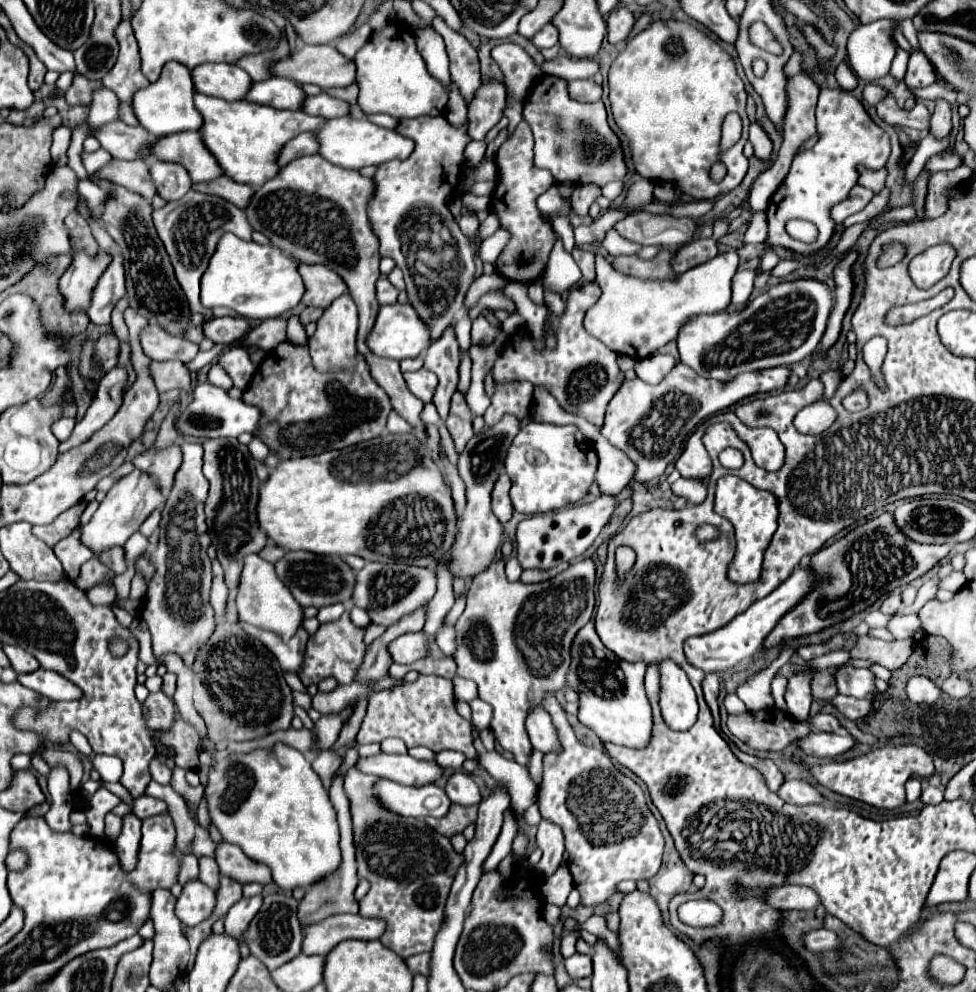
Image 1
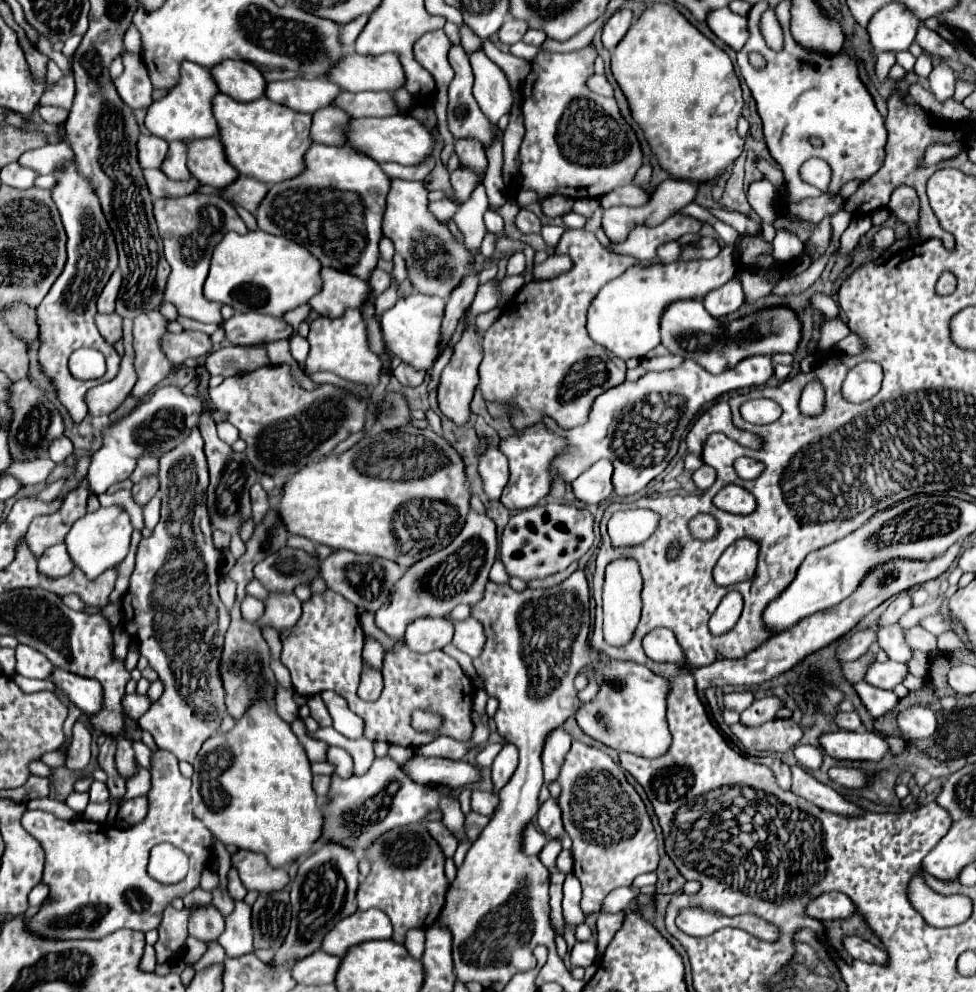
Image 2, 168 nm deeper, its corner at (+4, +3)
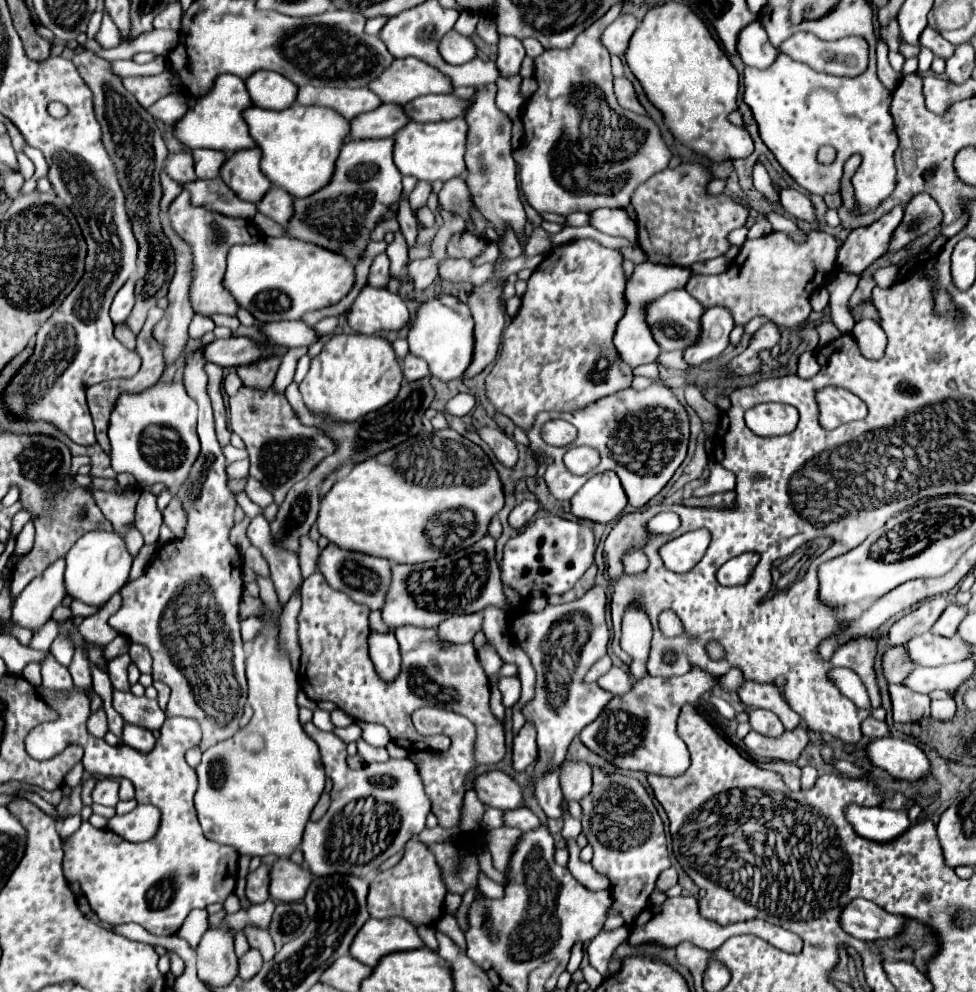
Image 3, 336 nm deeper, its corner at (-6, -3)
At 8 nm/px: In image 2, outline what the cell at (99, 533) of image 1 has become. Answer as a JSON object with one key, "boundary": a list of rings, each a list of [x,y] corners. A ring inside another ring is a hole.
{"boundary":[[[110,506],[110,508],[100,508],[98,512],[86,514],[80,520],[76,520],[64,542],[74,566],[80,568],[86,574],[86,578],[94,580],[106,570],[116,568],[126,558],[130,548],[130,534],[132,534],[132,524],[128,512],[124,512],[122,506]]]}

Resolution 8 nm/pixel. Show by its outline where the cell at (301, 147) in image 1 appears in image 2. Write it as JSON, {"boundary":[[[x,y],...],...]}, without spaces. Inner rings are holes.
{"boundary":[[[328,106],[314,112],[312,120],[312,140],[330,146],[342,146],[346,142],[346,126],[352,116],[344,114],[338,106]]]}

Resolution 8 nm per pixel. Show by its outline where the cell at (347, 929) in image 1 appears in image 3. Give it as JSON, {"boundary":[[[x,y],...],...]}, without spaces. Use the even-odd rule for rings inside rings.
{"boundary":[[[398,916],[382,920],[370,918],[356,934],[350,946],[350,956],[372,968],[384,954],[414,950],[420,946],[424,946],[424,942],[408,920]]]}

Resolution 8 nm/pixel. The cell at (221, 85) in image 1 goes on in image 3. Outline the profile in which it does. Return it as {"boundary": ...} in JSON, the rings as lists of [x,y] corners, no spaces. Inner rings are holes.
{"boundary":[[[258,70],[252,76],[248,76],[244,84],[252,104],[270,110],[284,110],[292,106],[298,92],[296,84],[272,70]]]}

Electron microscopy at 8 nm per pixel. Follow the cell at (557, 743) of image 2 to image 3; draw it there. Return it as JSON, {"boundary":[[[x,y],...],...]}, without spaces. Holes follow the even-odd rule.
{"boundary":[[[568,760],[560,768],[560,788],[566,800],[580,800],[592,788],[592,770],[582,760]]]}

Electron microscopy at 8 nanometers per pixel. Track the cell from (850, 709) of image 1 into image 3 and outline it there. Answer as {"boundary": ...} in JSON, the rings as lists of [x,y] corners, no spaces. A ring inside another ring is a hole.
{"boundary":[[[890,684],[888,690],[894,722],[916,722],[924,716],[930,716],[930,698],[926,694],[902,688],[902,684]]]}

